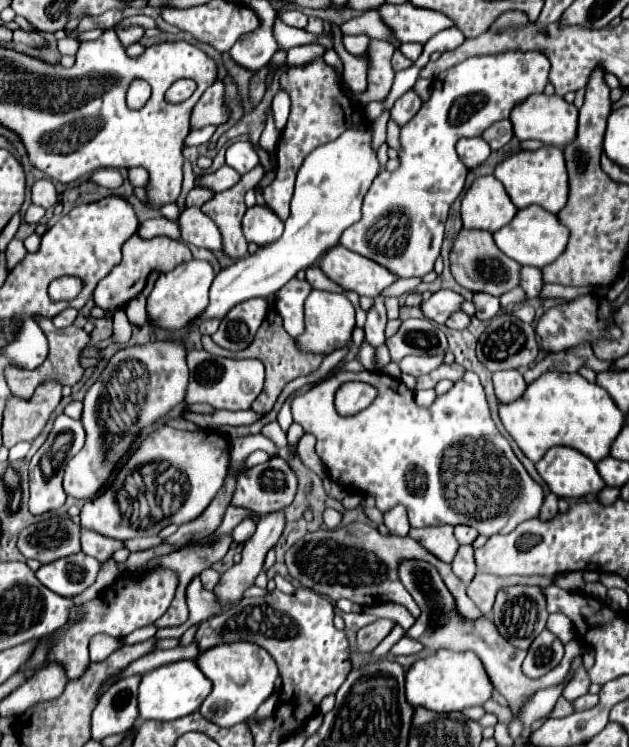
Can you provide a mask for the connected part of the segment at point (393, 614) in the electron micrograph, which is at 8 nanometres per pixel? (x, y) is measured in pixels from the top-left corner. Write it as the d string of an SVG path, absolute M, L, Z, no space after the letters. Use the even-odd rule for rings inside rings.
M387 603L387 605L379 605L379 607L365 607L365 613L371 613L375 617L389 617L395 623L399 623L405 631L415 623L415 617L401 605L397 603Z

